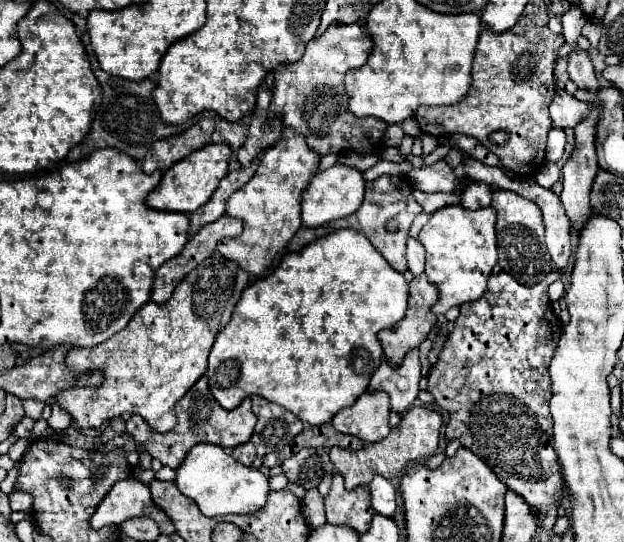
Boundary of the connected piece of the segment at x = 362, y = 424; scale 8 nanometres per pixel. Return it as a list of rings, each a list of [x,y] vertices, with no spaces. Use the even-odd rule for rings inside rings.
[[[364,391],[354,405],[334,415],[332,425],[366,443],[382,441],[390,433],[390,397],[386,397],[386,393]]]

